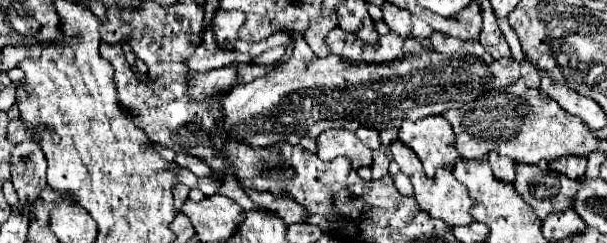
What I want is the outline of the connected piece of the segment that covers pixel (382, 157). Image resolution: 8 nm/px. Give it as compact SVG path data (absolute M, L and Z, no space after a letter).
M379 149L379 151L373 151L373 165L371 165L371 171L373 171L373 179L381 179L387 175L387 169L389 169L389 159L387 155Z

